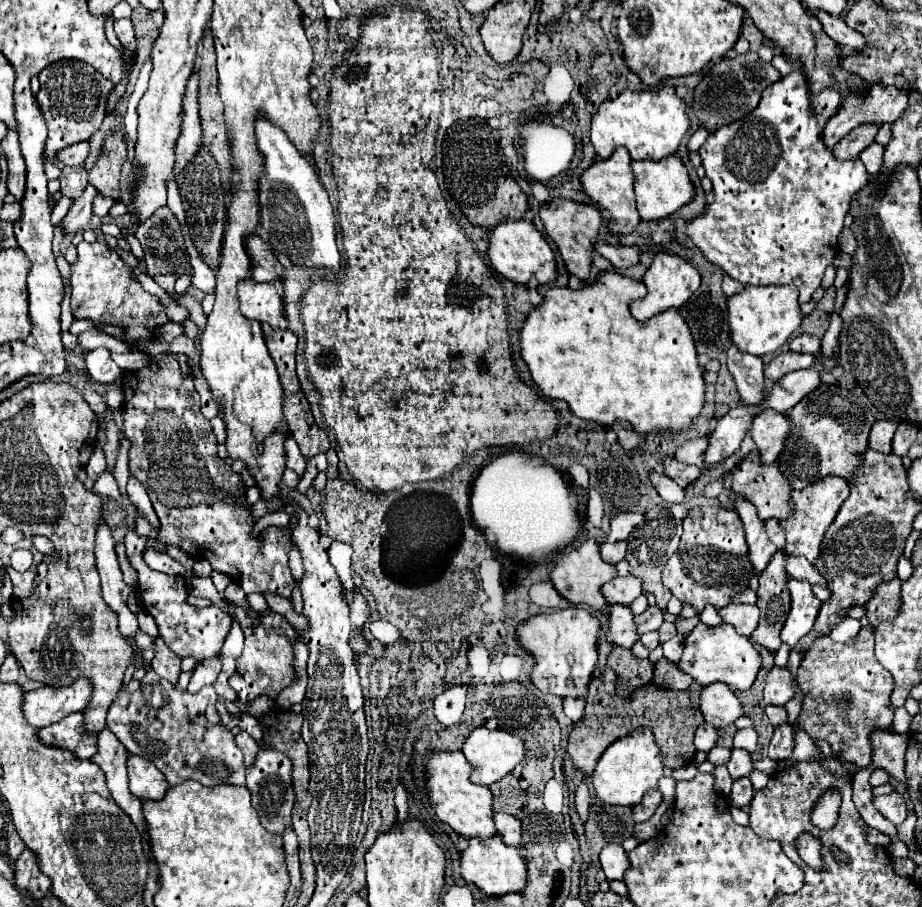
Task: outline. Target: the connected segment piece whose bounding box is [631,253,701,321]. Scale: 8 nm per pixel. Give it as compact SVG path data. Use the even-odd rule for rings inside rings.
M657 253L653 257L651 267L645 271L643 283L649 289L647 297L643 301L633 301L631 303L633 317L635 319L641 319L641 321L645 321L645 319L661 313L661 311L665 311L669 307L681 307L697 291L697 287L701 285L701 275L699 275L699 271L691 263L687 263L679 255L673 255L673 253Z

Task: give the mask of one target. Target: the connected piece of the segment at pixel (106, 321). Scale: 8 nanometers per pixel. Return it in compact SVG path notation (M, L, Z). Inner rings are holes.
M79 243L77 245L77 261L71 265L71 313L75 319L91 319L97 329L127 341L127 343L137 343L141 339L151 339L155 329L167 323L167 315L159 303L159 299L151 293L147 293L127 271L127 265L121 261L121 257L107 247L107 243Z

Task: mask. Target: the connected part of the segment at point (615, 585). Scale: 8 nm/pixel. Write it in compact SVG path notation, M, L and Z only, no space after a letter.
M627 575L627 577L615 577L613 581L605 583L601 587L601 593L605 595L605 599L613 605L613 603L621 603L621 605L629 605L633 603L641 593L643 593L643 581L635 575Z

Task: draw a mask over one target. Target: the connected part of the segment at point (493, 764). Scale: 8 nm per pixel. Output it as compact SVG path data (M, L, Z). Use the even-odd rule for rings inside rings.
M477 727L463 745L463 755L475 767L473 783L491 785L509 775L525 757L525 743L521 737L507 731L487 731Z

